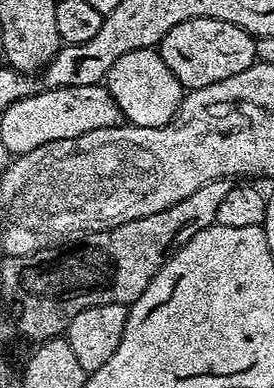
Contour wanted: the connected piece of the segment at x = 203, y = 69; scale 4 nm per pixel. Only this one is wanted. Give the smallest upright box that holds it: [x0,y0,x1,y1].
[160,18,258,91]

